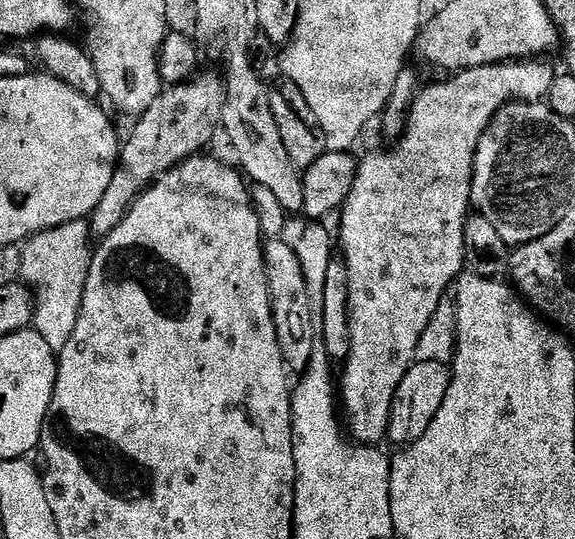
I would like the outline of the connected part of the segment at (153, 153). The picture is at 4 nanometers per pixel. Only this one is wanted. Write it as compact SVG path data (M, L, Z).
M197 77L183 80L181 83L167 84L162 92L152 99L152 103L146 106L146 112L135 120L138 122L135 123L134 130L124 137L112 181L108 183L104 197L88 218L90 232L95 238L101 239L110 234L143 189L150 188L153 182L179 162L201 154L214 129L216 133L216 122L220 117L219 82Z

